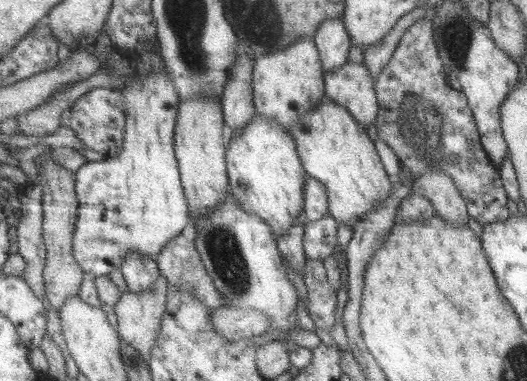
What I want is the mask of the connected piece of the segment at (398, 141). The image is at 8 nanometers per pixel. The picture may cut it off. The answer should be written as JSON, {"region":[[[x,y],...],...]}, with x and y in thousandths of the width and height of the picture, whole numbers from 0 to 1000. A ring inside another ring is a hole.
{"region":[[[812,47],[795,50],[767,84],[736,171],[719,192],[713,213],[712,241],[719,276],[712,318],[715,360],[748,396],[757,428],[782,454],[778,465],[797,465],[818,444],[837,444],[848,454],[884,525],[890,570],[913,591],[960,580],[970,564],[960,541],[964,520],[951,459],[918,396],[882,244],[861,234],[850,218],[848,194],[850,184],[835,155],[824,108],[822,55]]]}

